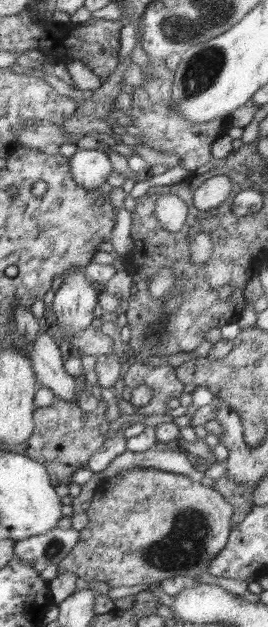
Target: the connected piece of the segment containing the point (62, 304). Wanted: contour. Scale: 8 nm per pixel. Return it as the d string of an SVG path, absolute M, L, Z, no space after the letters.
M76 266L61 275L64 282L55 292L53 310L56 315L53 332L65 347L73 331L83 331L91 325L98 293L92 280L84 274L84 266Z

